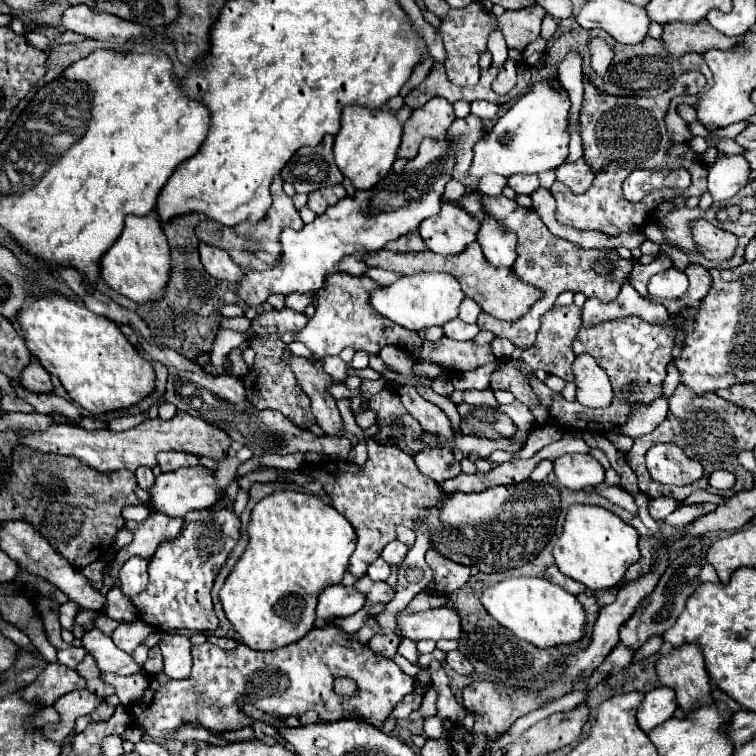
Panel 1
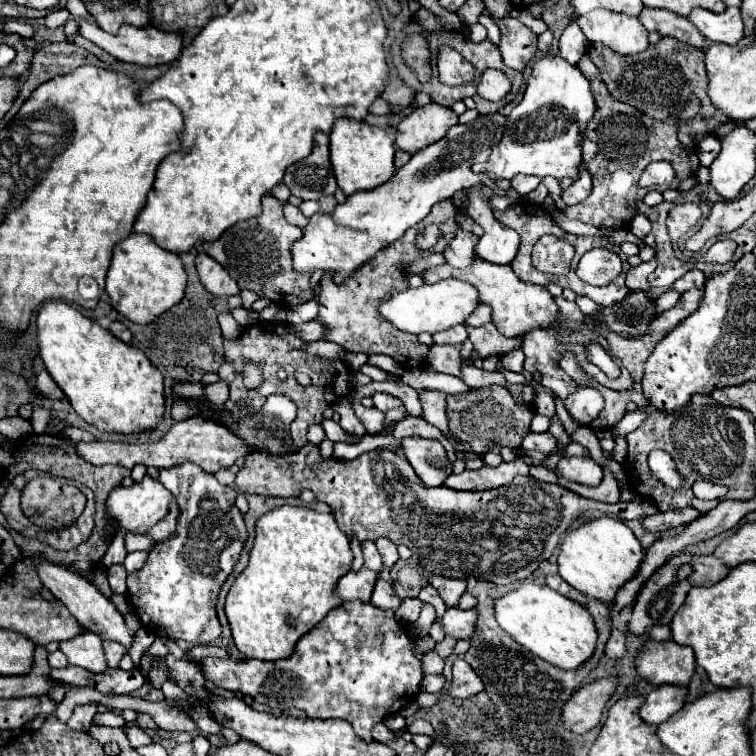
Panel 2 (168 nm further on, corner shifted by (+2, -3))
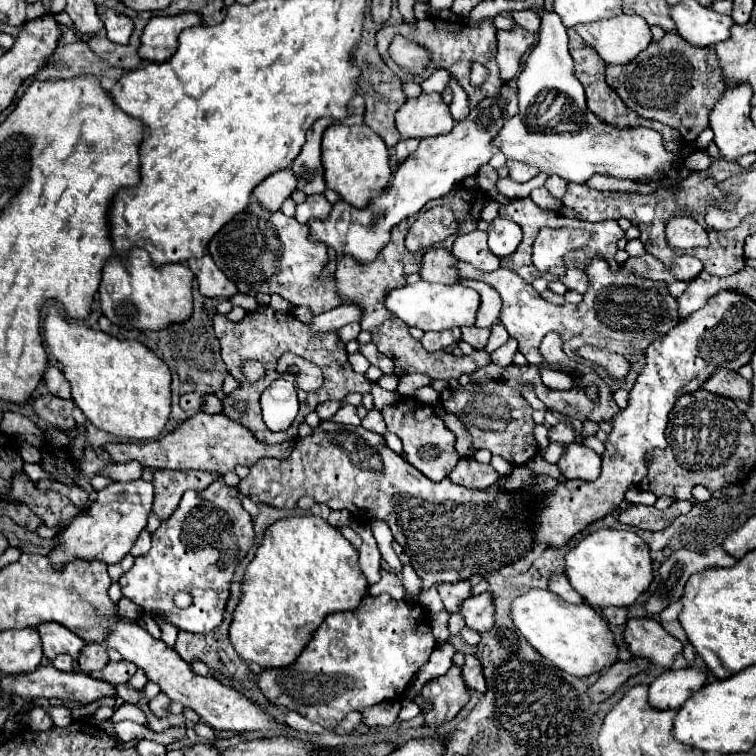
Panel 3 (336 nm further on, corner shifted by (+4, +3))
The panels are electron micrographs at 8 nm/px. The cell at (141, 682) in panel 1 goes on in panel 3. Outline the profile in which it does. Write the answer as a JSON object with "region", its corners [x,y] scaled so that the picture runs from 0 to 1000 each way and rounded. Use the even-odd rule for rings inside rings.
{"region":[[[163,873],[163,876],[144,876],[136,886],[126,889],[126,892],[120,892],[120,894],[128,897],[128,899],[136,899],[136,902],[144,902],[144,905],[155,907],[155,905],[171,902],[171,899],[176,897],[179,886],[181,886],[179,878]]]}

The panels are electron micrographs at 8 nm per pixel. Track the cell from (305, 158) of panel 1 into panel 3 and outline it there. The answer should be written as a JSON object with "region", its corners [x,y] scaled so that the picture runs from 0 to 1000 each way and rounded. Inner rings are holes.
{"region":[[[425,156],[419,159],[409,175],[406,175],[406,188],[398,198],[398,204],[388,212],[385,225],[393,235],[393,251],[409,257],[427,257],[430,254],[430,233],[427,233],[427,217],[425,217],[425,180],[430,169],[440,164],[438,156]]]}

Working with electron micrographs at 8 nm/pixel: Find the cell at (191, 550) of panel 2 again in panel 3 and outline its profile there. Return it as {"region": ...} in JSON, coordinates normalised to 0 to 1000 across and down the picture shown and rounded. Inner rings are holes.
{"region":[[[290,630],[274,648],[250,648],[237,672],[221,690],[200,706],[202,725],[179,738],[179,746],[157,765],[163,788],[194,810],[213,810],[218,823],[255,839],[274,839],[295,820],[295,804],[303,791],[303,770],[311,749],[324,738],[335,720],[335,688],[316,664],[316,648],[300,643]],[[234,783],[250,783],[255,799],[245,807],[229,799]]]}

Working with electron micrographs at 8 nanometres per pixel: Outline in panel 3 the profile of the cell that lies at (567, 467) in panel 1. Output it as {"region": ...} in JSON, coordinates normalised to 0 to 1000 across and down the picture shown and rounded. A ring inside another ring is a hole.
{"region":[[[758,585],[747,590],[737,616],[750,635],[790,635],[795,624],[795,606],[782,593]]]}

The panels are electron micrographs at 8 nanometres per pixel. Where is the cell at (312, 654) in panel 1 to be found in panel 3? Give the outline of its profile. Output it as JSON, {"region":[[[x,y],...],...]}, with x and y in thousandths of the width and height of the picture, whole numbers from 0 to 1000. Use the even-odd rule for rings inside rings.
{"region":[[[515,786],[496,791],[483,788],[472,807],[435,812],[414,836],[390,878],[382,878],[380,884],[351,884],[340,894],[337,905],[358,931],[393,939],[401,950],[427,960],[430,966],[443,966],[451,952],[467,939],[480,942],[483,937],[496,934],[507,926],[520,926],[522,921],[530,923],[530,918],[536,921],[544,897],[549,897],[554,884],[567,873],[575,854],[578,852],[570,839],[567,812],[557,804],[557,799],[520,794]]]}

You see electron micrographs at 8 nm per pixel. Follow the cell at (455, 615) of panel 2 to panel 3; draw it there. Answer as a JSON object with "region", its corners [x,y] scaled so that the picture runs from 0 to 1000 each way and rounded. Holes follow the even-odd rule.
{"region":[[[647,783],[634,786],[634,788],[623,788],[618,794],[610,796],[607,812],[615,817],[615,825],[628,833],[628,836],[644,836],[652,831],[652,788]]]}

